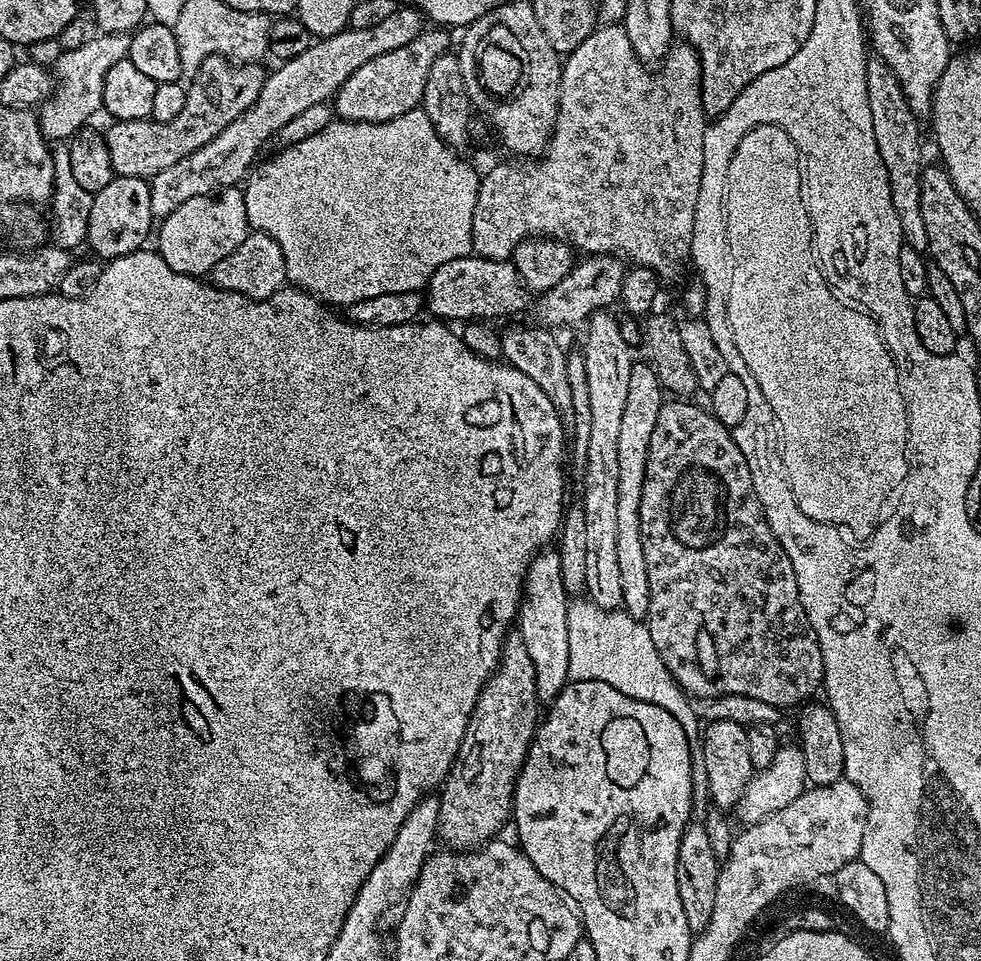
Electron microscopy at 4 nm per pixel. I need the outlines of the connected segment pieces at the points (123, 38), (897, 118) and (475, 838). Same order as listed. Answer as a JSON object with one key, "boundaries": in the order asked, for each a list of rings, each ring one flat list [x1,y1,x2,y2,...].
{"boundaries":[[[101,33,86,46,78,46,78,50,64,52,58,58,54,66,54,91,38,108,38,121,45,140,71,141,89,123,87,120,103,109,102,86,106,82,106,74,114,62,128,59,130,40,127,33]],[[879,58,869,59,866,66,866,102,870,102,870,122,874,125,874,142,878,142,878,154,882,154,882,166,886,166,890,178,890,202,894,202,894,214,898,214,898,222,902,226,904,243,907,247,927,253,926,226,922,223,922,182,920,181,920,124,921,121,910,110,910,102,906,102,906,94,902,94,902,86,890,66]],[[509,634,504,640,503,650,500,651,500,661,496,664,496,670,485,682,478,702,470,714,470,722,466,726,466,734,456,755,456,761,452,763,452,769,448,771,438,788,440,797,438,836,441,841,445,840,448,843,445,845,449,849,471,850,501,835,500,827,506,822,509,823,512,815,516,779,520,767,524,765,528,747,536,734,536,725,541,712,542,704,536,690,534,662,526,651,526,642,522,642,518,634]]]}

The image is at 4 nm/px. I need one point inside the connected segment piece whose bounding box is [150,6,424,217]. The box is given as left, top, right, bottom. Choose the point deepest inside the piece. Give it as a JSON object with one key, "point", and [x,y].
{"point":[312,78]}

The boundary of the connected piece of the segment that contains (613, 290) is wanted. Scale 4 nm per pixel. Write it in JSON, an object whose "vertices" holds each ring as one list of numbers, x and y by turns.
{"vertices":[[617,256,583,257,575,263,573,269,552,289,541,293,540,312,537,323,552,330,562,326,585,325,592,313,613,307,621,299,620,292,626,273,625,263]]}

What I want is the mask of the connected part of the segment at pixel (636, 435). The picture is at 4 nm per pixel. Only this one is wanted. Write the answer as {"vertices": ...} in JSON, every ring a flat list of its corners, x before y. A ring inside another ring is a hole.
{"vertices":[[648,366,634,370,626,394,626,406,622,413,618,433,618,570,622,581,622,608,634,619,643,621,650,606,650,580,646,578,646,558,642,554,642,486,646,482,646,458,658,426,666,391]]}

